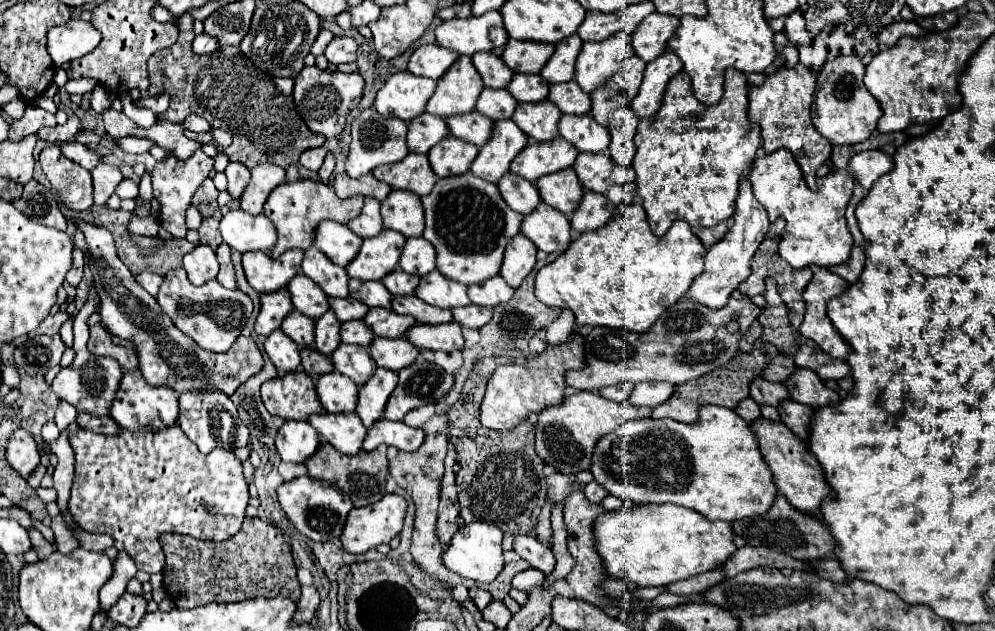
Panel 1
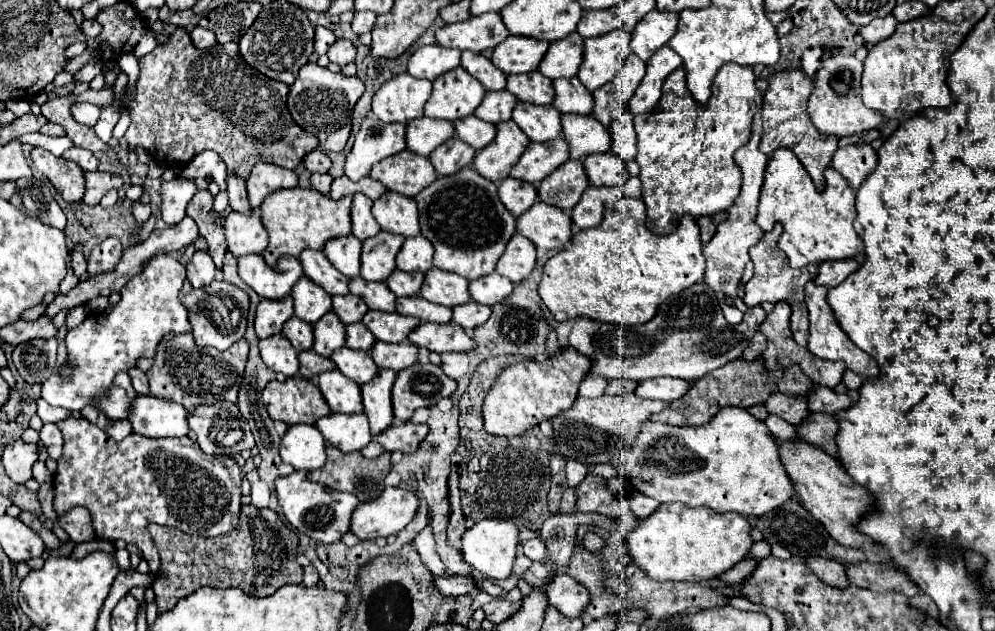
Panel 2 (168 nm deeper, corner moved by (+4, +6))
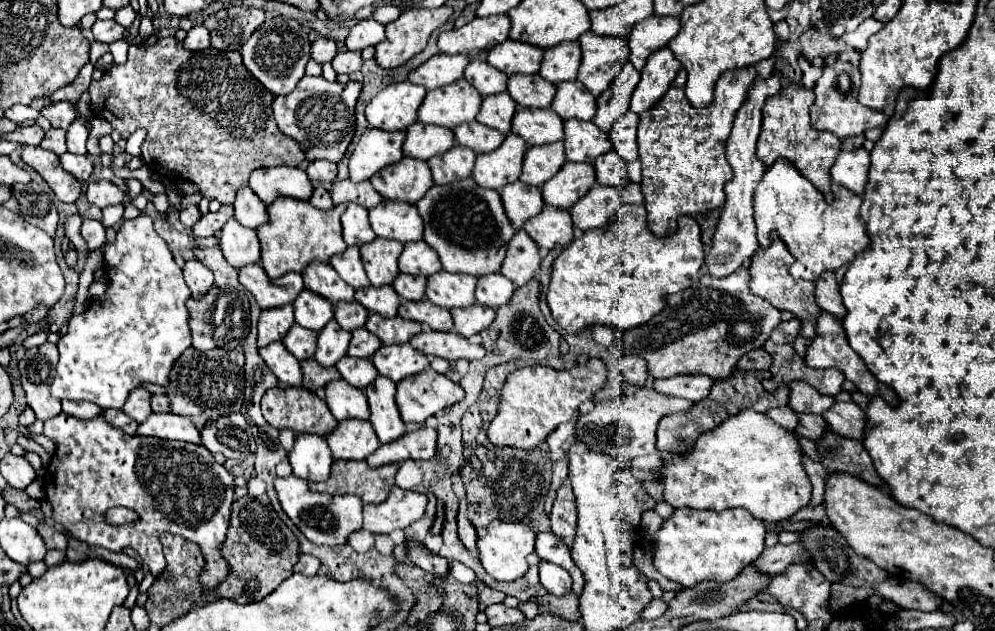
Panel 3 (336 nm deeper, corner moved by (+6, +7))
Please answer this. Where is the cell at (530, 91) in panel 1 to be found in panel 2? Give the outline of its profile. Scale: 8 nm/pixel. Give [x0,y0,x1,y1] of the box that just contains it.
[506,70,554,104]

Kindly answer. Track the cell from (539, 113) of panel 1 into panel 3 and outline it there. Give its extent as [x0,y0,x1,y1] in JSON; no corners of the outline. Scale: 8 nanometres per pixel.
[512,109,564,147]

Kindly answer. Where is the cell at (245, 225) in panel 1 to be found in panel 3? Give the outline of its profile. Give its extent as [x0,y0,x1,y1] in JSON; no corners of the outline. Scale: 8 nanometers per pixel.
[220,217,260,269]

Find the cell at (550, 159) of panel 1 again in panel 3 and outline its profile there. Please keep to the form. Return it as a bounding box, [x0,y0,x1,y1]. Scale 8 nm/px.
[520,141,566,187]

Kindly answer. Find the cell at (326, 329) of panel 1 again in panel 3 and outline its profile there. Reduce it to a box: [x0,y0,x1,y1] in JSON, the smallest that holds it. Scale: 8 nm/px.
[314,319,350,367]

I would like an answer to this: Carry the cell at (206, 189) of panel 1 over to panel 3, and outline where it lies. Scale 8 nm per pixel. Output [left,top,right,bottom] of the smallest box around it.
[180,205,200,229]

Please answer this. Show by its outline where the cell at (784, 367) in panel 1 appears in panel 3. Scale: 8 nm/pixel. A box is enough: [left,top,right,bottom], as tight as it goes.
[790,381,834,415]

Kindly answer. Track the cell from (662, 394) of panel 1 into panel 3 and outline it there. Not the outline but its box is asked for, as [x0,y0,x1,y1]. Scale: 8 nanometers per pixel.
[652,373,714,403]

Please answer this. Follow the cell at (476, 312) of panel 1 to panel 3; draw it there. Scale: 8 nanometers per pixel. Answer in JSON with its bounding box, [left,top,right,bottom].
[452,303,496,337]

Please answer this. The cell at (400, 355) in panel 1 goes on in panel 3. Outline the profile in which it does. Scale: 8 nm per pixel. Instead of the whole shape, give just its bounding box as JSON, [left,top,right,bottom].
[372,343,430,383]

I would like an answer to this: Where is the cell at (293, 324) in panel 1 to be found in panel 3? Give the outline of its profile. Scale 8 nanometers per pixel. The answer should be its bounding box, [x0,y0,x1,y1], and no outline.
[282,325,316,359]

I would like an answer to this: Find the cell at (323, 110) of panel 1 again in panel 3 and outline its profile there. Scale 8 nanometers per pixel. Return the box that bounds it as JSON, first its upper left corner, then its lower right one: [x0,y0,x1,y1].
[272,77,360,163]

